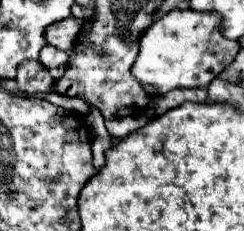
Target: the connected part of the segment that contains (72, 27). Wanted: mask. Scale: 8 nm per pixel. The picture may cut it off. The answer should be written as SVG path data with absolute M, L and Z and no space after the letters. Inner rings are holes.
M71 16L71 18L59 20L55 24L49 24L45 28L45 38L47 38L47 44L55 46L57 50L69 52L71 44L75 44L77 32L79 32L79 18Z

